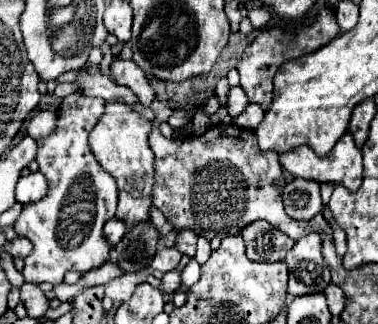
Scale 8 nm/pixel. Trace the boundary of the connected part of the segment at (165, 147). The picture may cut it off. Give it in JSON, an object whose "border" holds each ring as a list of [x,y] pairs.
{"border":[[[212,125],[202,135],[166,139],[158,129],[152,129],[148,143],[156,157],[152,199],[176,231],[190,229],[210,241],[214,237],[224,239],[228,235],[238,235],[242,227],[252,221],[266,219],[292,239],[306,237],[312,231],[320,233],[324,239],[322,255],[330,265],[330,271],[342,267],[342,257],[334,251],[334,229],[322,213],[312,221],[294,221],[282,211],[286,179],[282,175],[282,165],[278,163],[278,153],[260,151],[254,131],[236,125]]]}

